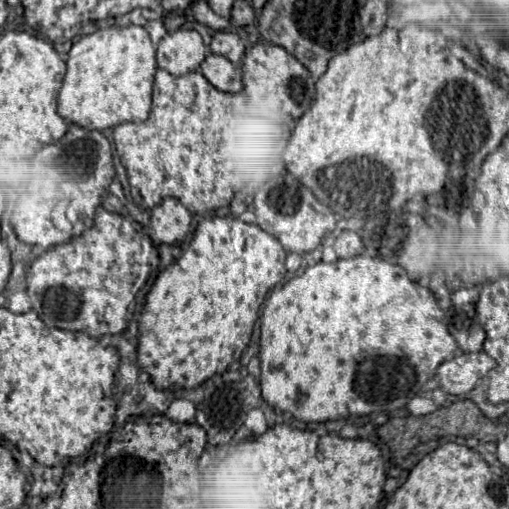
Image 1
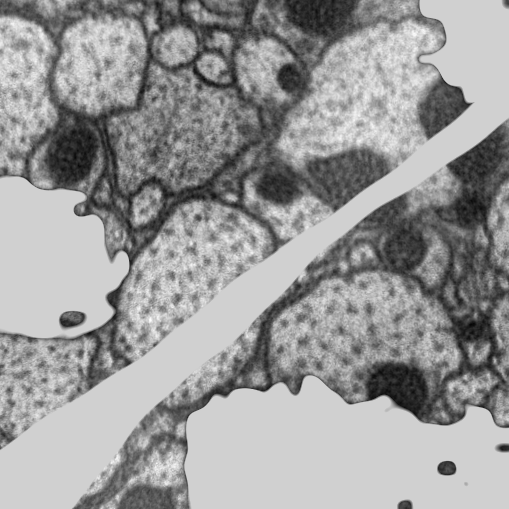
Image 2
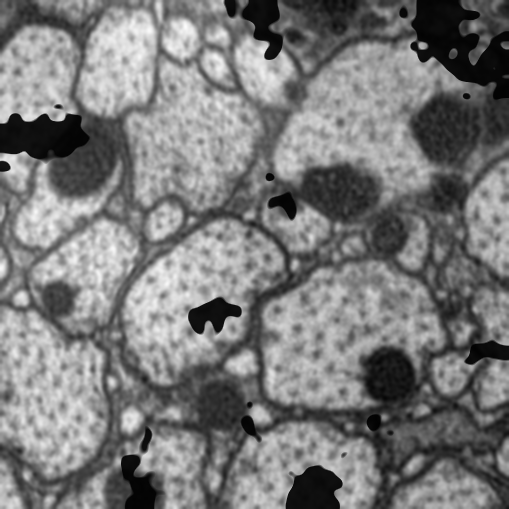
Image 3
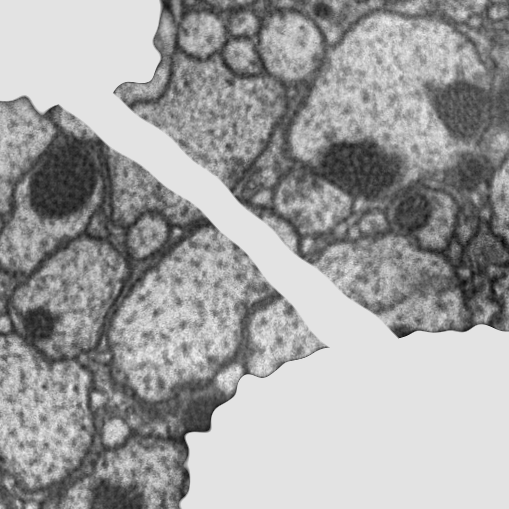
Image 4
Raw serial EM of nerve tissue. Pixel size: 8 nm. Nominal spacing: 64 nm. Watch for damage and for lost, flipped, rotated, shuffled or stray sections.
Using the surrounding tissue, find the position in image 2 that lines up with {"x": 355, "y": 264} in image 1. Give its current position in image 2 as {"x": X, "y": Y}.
{"x": 370, "y": 277}

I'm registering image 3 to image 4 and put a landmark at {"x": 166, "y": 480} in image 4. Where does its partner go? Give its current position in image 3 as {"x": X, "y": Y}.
{"x": 185, "y": 468}

